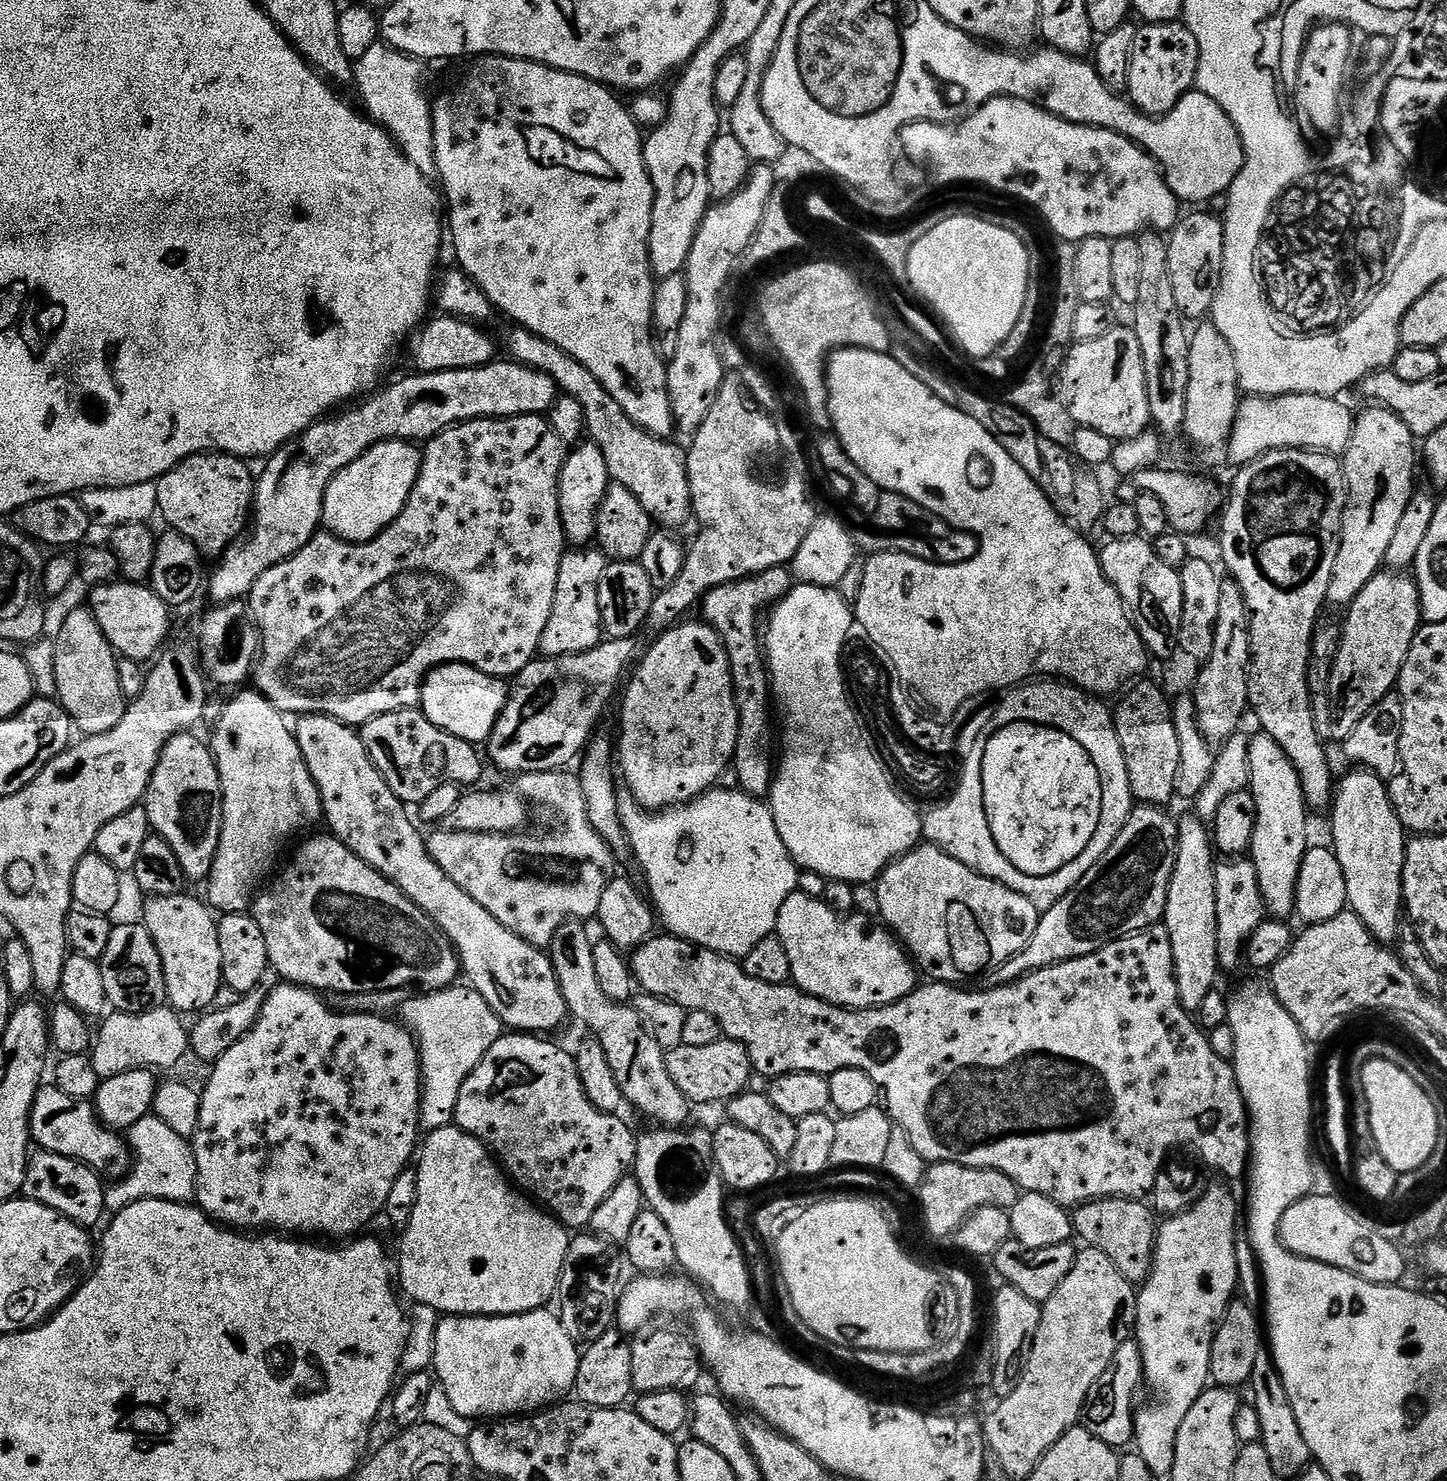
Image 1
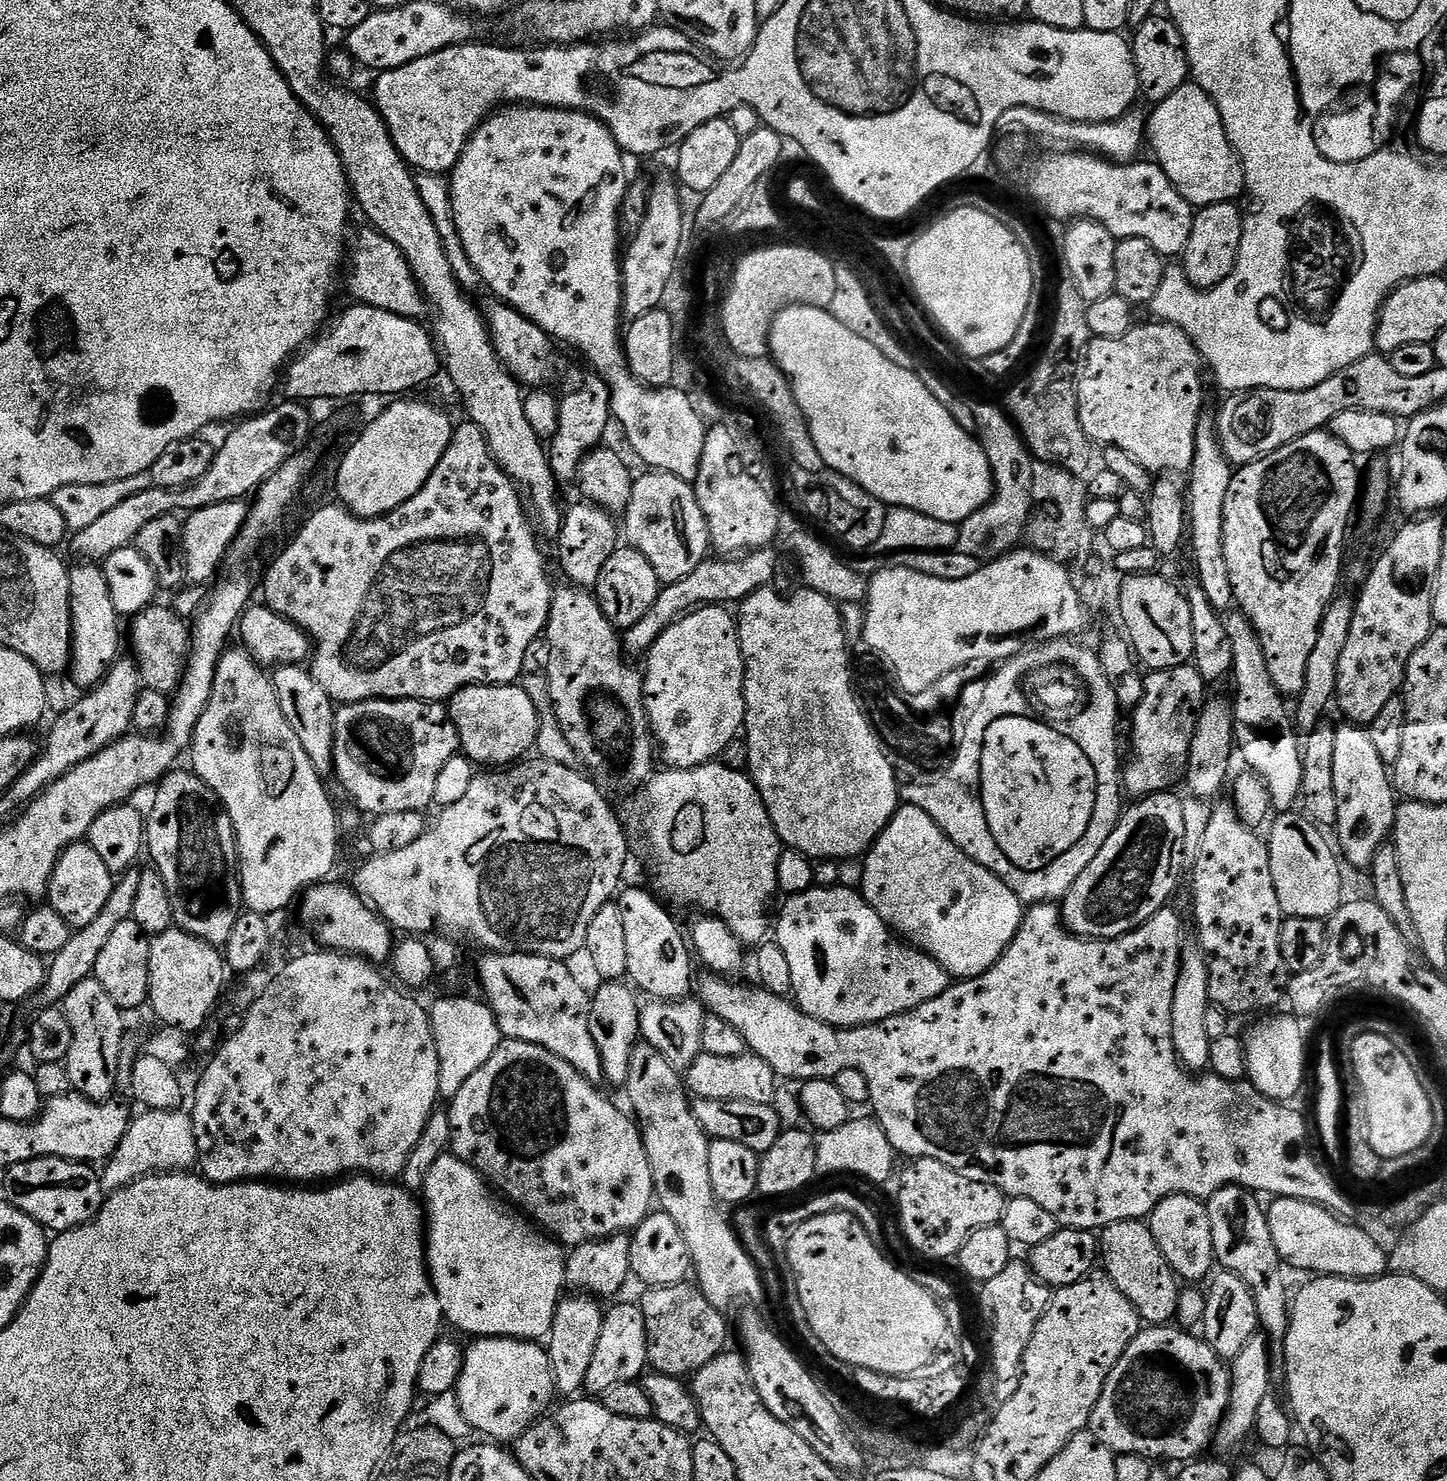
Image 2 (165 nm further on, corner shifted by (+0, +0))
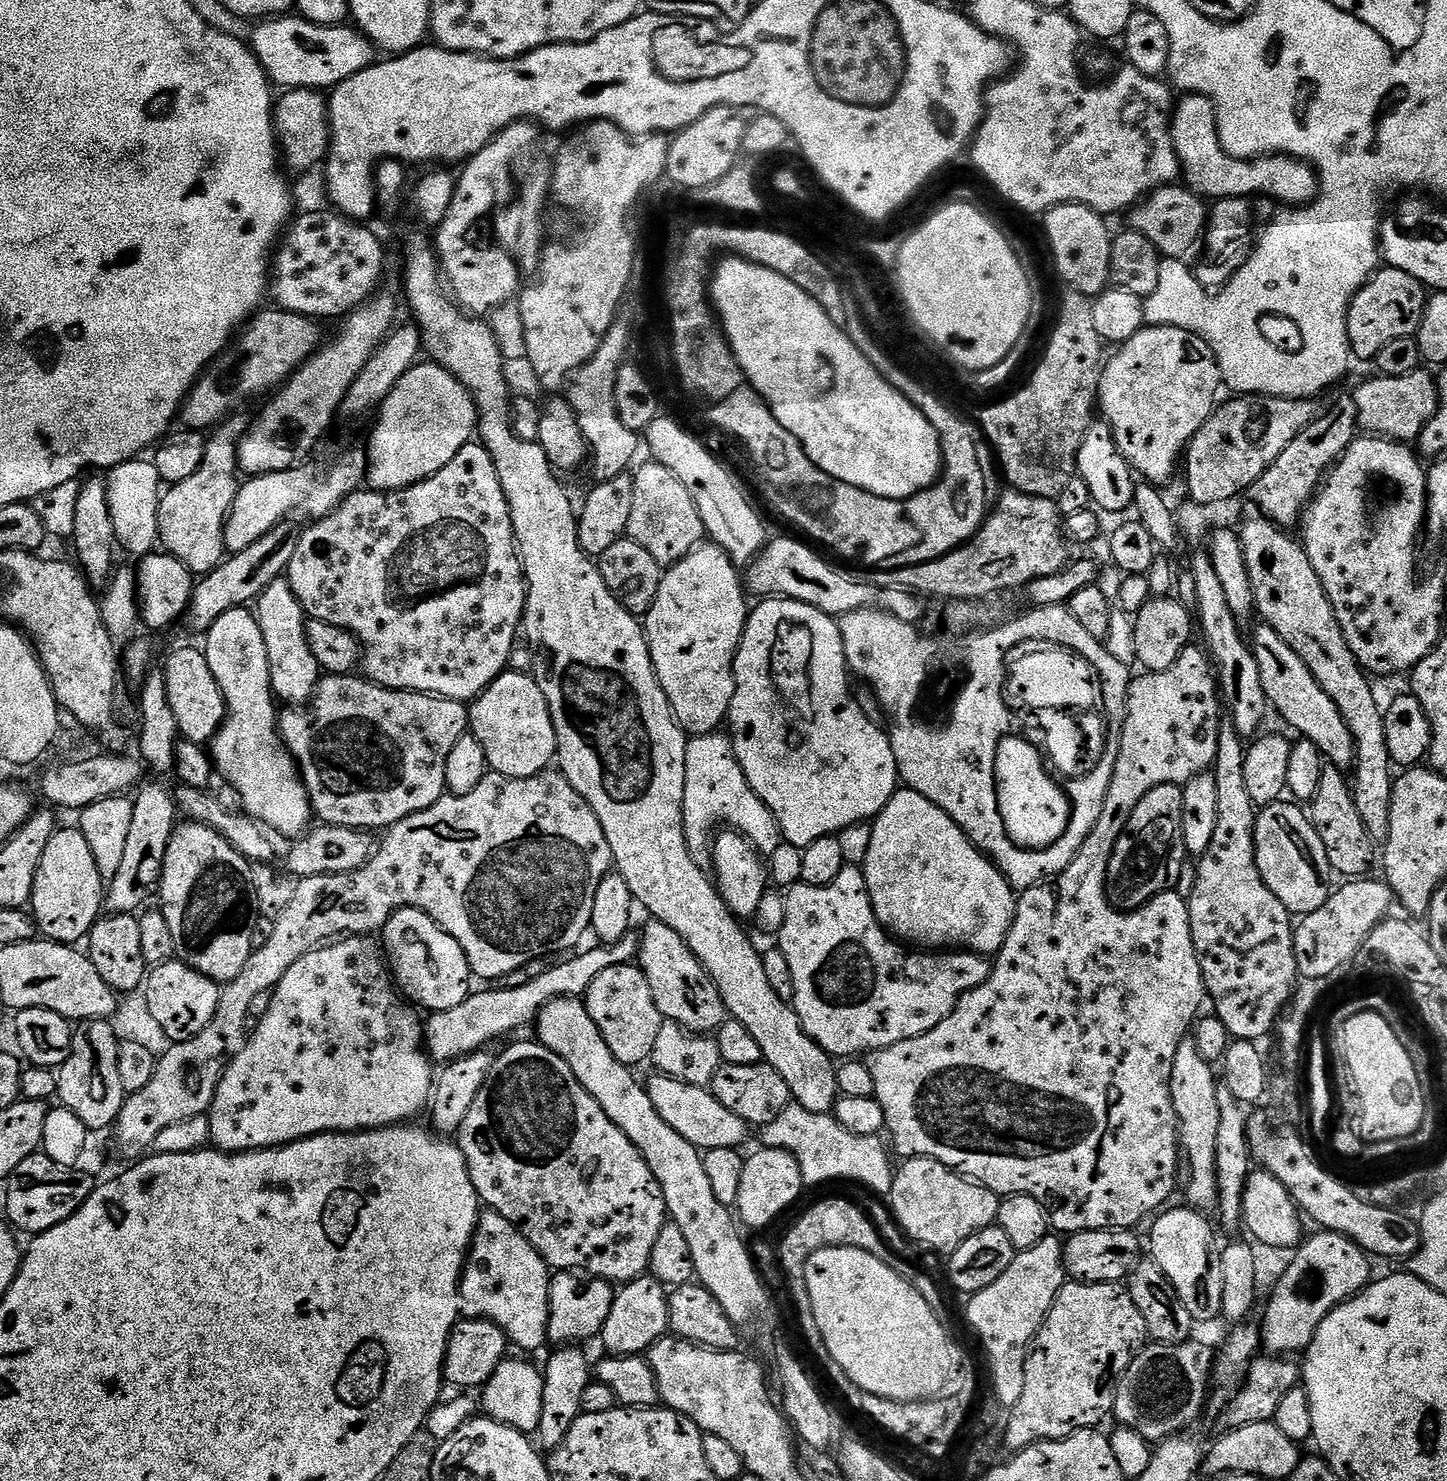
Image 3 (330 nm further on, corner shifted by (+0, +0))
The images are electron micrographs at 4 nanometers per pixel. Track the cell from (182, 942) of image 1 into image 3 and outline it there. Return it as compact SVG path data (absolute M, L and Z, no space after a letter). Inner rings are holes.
M175 958L164 964L155 965L146 977L142 993L149 1003L149 1010L154 1019L166 1032L170 1041L189 1040L194 1034L202 1034L206 1026L210 1026L210 1018L214 1018L214 1010L218 1010L218 998L221 985L216 981L198 974L189 964Z

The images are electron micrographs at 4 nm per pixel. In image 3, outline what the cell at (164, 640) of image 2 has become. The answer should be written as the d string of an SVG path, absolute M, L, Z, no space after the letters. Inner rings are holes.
M199 647L180 648L169 654L168 661L162 665L162 671L166 698L170 702L170 710L174 710L177 733L191 744L207 745L223 726L227 706L205 653Z

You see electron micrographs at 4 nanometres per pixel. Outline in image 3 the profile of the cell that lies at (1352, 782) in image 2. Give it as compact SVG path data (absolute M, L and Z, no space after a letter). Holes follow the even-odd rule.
M1261 623L1259 627L1250 636L1250 647L1262 674L1262 690L1266 690L1266 698L1275 715L1277 712L1286 723L1293 724L1303 739L1314 742L1314 746L1318 746L1320 753L1335 767L1351 769L1356 763L1356 743L1338 706L1334 706L1330 694L1318 686L1306 662L1302 662L1302 658L1298 658L1298 654L1280 640L1280 635L1269 624Z

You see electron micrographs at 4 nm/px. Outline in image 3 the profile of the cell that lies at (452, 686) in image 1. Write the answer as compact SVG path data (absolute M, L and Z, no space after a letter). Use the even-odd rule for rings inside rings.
M506 670L481 696L471 701L468 714L471 735L482 742L491 771L510 778L530 778L549 767L556 760L556 731L552 721L549 697L542 694L539 683L527 672Z

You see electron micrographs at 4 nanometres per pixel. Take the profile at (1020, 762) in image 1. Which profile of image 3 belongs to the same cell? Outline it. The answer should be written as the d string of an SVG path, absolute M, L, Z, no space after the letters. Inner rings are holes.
M1011 740L1004 745L1004 749L1001 749L996 759L996 789L998 800L1003 804L1004 818L1008 823L1008 828L1011 828L1012 836L1020 841L1020 844L1048 844L1048 841L1054 840L1060 832L1063 832L1064 823L1067 820L1067 804L1064 804L1060 792L1052 788L1048 777L1044 776L1040 763L1036 760L1036 753L1032 752L1032 748L1028 748L1028 745Z

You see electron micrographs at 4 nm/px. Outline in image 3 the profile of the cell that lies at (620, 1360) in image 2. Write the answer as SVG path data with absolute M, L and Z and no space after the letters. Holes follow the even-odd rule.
M651 1274L639 1276L637 1280L631 1280L629 1284L623 1285L616 1292L614 1302L610 1306L610 1314L606 1318L606 1326L602 1326L598 1337L599 1343L604 1343L604 1352L614 1356L639 1356L647 1353L648 1349L653 1348L655 1344L664 1336L669 1335L668 1326L668 1297L669 1289L665 1288L654 1279Z

